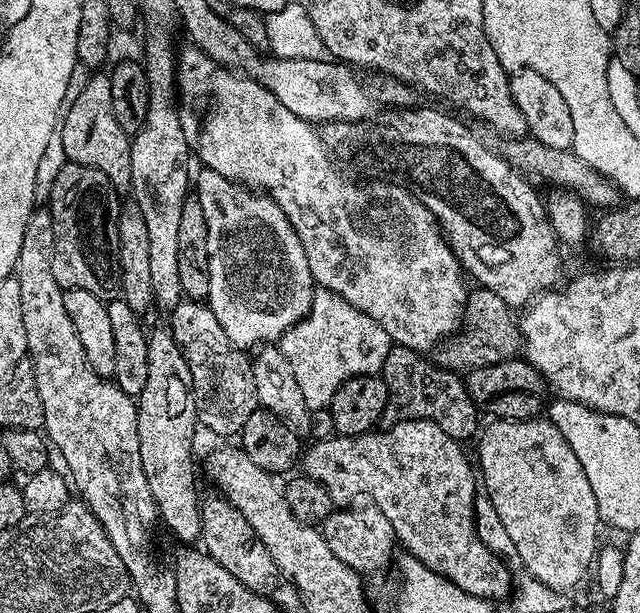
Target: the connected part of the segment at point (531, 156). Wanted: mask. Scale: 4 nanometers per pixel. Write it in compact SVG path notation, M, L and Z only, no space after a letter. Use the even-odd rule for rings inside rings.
M529 136L511 138L503 143L503 146L500 146L500 153L515 170L531 179L539 178L542 182L551 182L549 184L551 187L574 191L587 207L610 208L619 201L619 199L617 200L620 198L618 187L609 182L602 174L597 174L588 164L584 164L584 160L580 160L574 155L573 149L548 148Z

